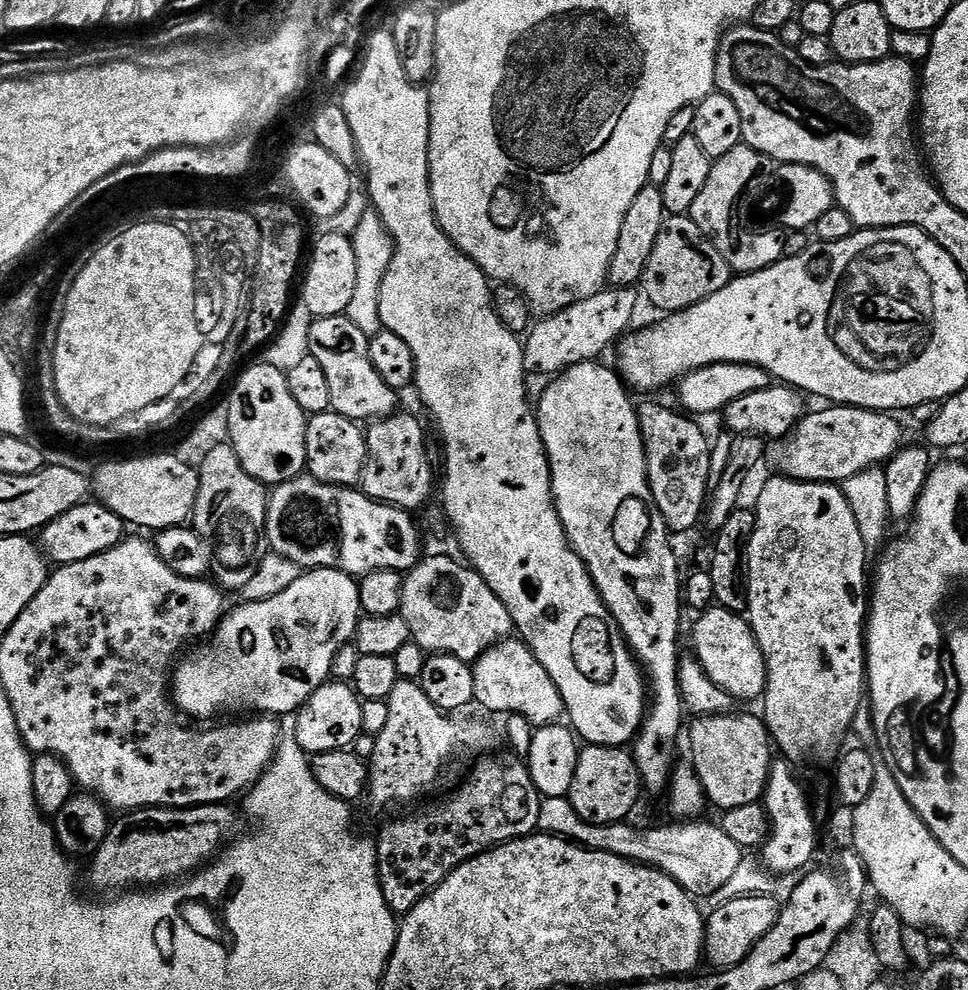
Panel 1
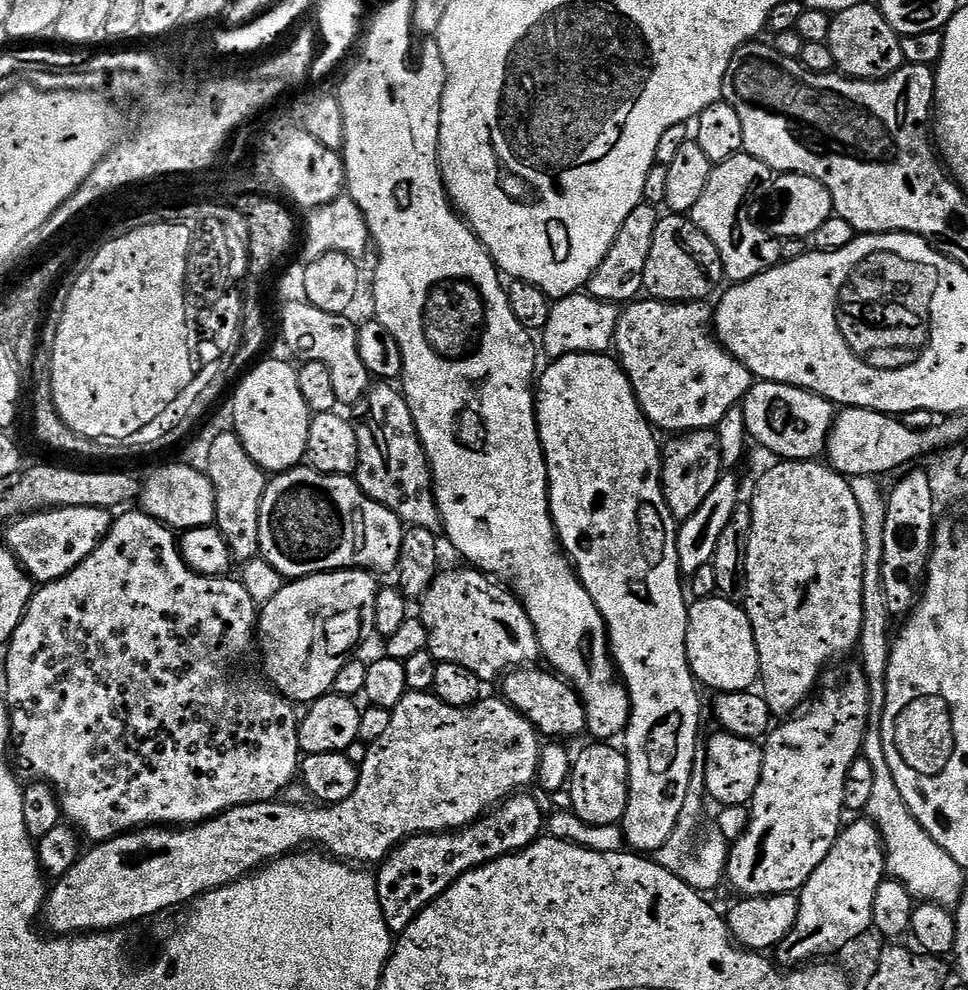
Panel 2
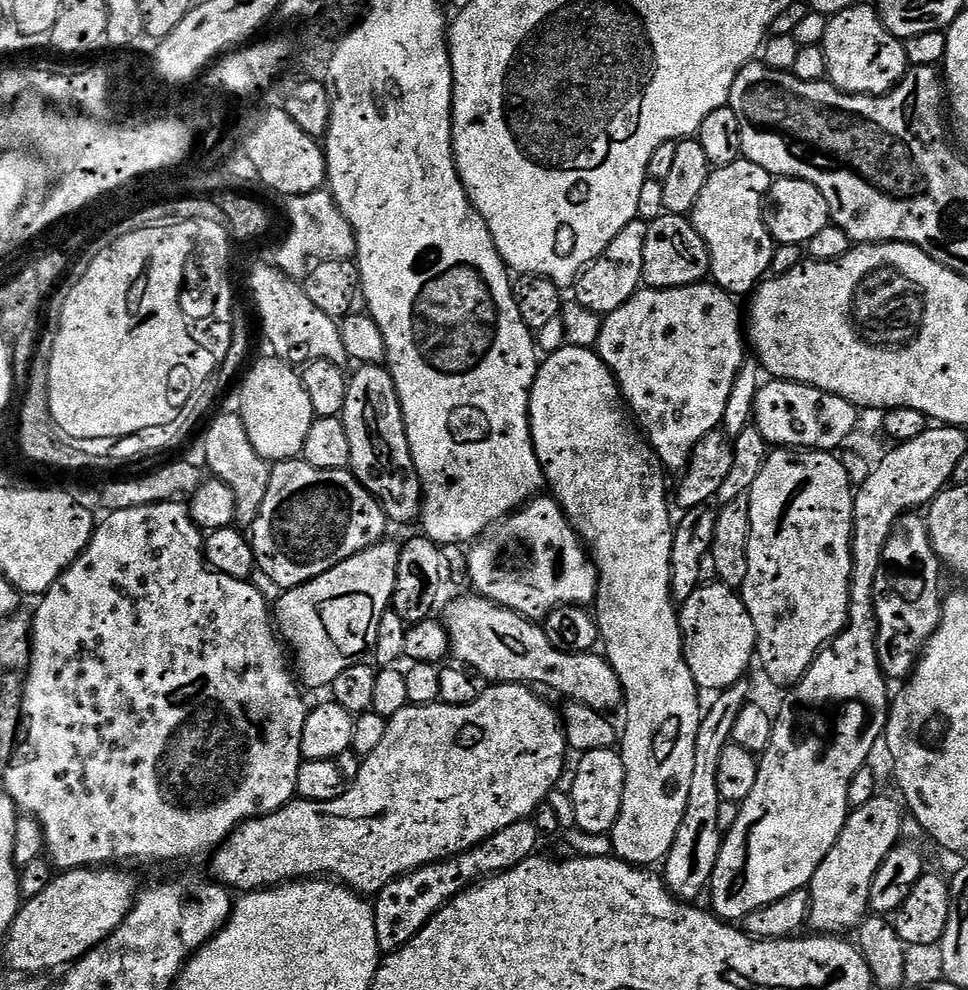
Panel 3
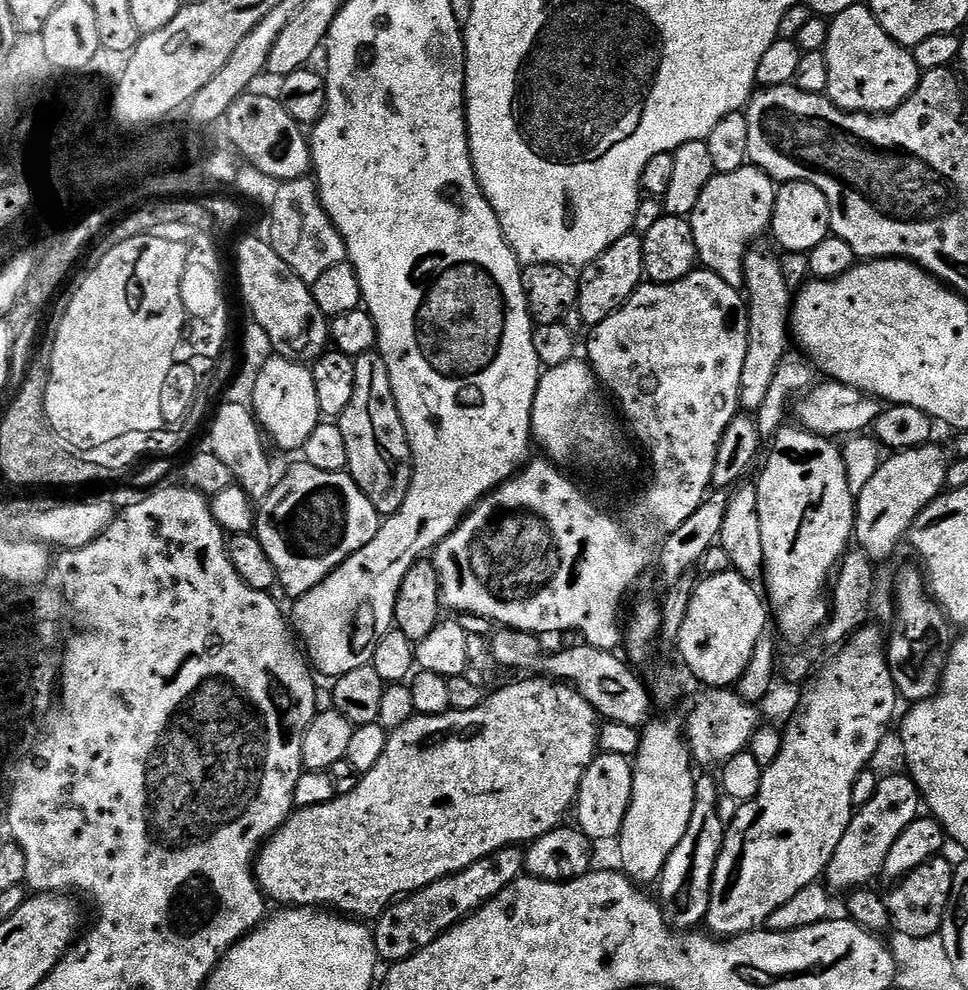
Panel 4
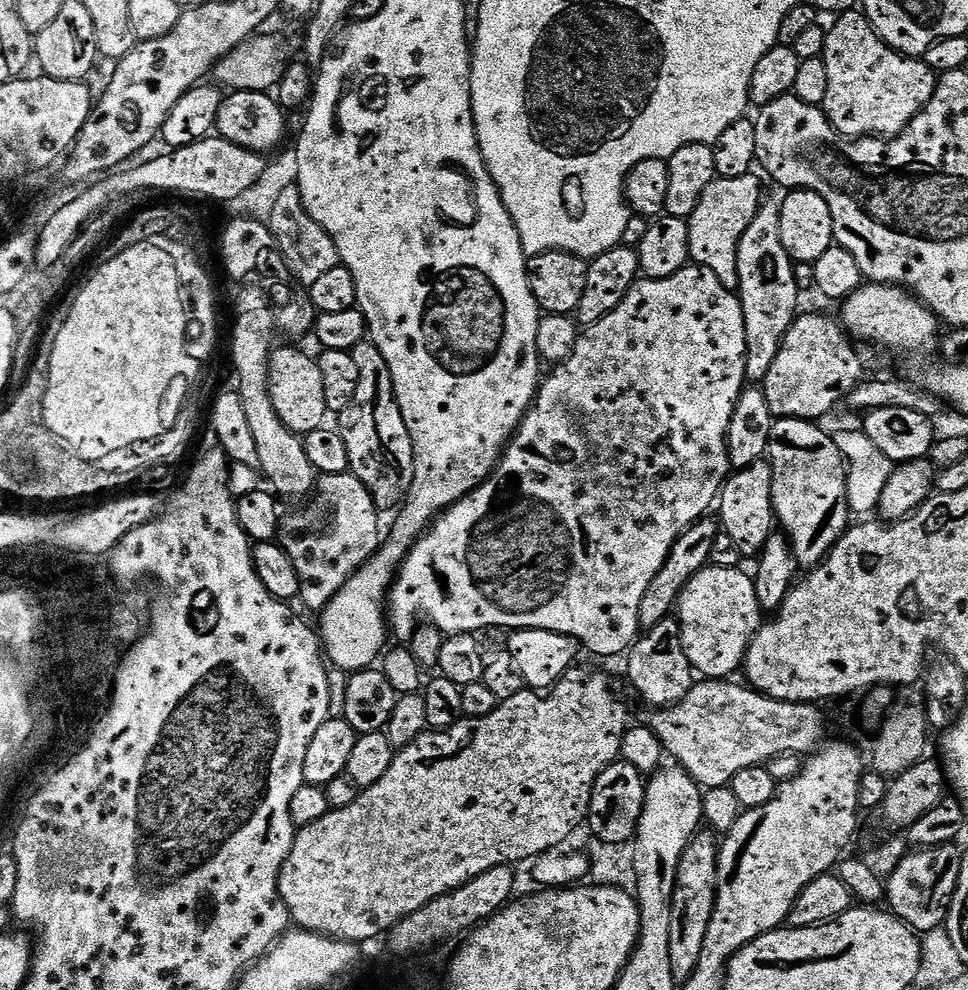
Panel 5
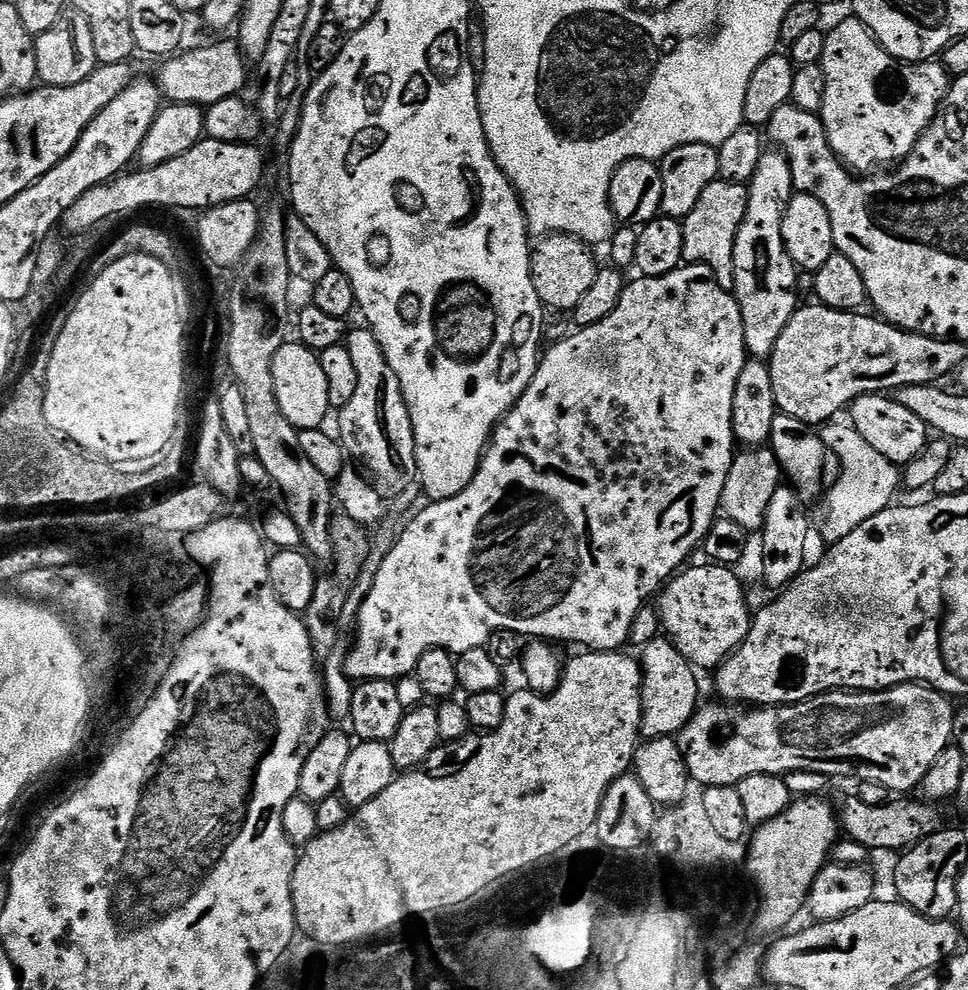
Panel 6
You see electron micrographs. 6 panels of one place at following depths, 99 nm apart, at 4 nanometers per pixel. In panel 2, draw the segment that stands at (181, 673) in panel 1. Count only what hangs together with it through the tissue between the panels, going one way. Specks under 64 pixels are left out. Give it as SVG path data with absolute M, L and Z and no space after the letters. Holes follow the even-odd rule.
M345 570L343 572L323 572L317 576L303 576L300 580L293 580L285 583L283 587L275 594L274 598L263 604L258 612L258 652L264 655L264 672L269 684L280 693L281 696L291 700L293 705L310 706L318 698L329 695L334 686L334 678L338 678L338 670L342 670L345 658L351 657L352 652L360 644L360 639L364 636L364 627L368 630L374 629L374 602L378 591L377 577L368 570Z

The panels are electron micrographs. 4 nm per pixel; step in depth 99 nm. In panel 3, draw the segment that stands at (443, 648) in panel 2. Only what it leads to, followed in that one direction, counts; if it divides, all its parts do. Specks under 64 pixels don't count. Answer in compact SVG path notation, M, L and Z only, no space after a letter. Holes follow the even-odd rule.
M479 594L460 596L442 615L444 629L448 631L448 643L453 657L457 656L463 667L471 670L481 681L492 684L526 684L540 686L545 684L556 692L568 696L569 701L585 704L596 711L607 713L608 708L619 709L624 702L624 688L620 685L618 674L608 665L607 659L595 651L578 652L552 647L548 634L539 623L533 622L527 616L520 616L514 610L495 604L492 600Z

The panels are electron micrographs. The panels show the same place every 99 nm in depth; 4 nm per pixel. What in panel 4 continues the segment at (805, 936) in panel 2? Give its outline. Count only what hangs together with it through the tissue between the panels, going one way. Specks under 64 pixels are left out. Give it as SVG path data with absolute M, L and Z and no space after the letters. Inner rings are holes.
M911 775L884 776L868 804L859 807L852 815L850 826L838 844L834 858L828 863L827 885L833 890L845 892L869 885L874 876L879 877L883 864L894 842L908 826L919 818L922 810L920 788Z

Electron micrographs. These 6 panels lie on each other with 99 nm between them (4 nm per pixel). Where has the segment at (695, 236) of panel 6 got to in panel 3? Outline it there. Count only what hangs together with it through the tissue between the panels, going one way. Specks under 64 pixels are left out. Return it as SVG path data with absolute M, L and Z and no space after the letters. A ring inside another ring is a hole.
M743 158L721 168L713 167L698 202L692 207L690 219L698 234L706 242L712 259L711 279L722 290L737 298L747 297L756 291L758 285L772 272L772 259L777 243L772 238L766 223L766 197L772 191L772 177L762 166Z

